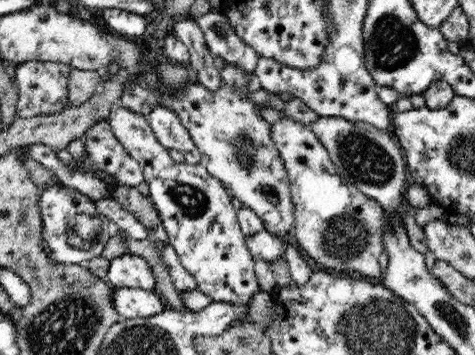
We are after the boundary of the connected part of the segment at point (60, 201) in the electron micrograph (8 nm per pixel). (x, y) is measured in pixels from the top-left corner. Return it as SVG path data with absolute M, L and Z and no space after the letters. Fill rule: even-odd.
M54 181L52 185L48 185L46 189L40 191L39 206L41 209L41 218L43 221L42 238L44 238L45 245L49 254L49 258L53 259L56 263L63 263L64 265L81 264L85 265L90 259L100 257L104 245L92 246L88 250L73 248L68 245L67 233L68 227L73 224L76 215L86 213L86 215L96 215L105 224L108 224L108 219L96 210L95 201L82 195L78 190L62 186L58 181Z

